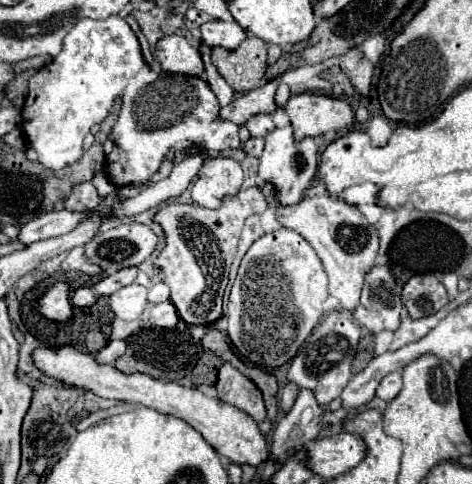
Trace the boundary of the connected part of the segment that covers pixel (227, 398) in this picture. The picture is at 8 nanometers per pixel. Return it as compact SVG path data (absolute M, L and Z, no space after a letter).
M223 364L219 368L215 390L221 402L247 412L255 422L263 422L267 418L263 396L257 386L231 364Z

